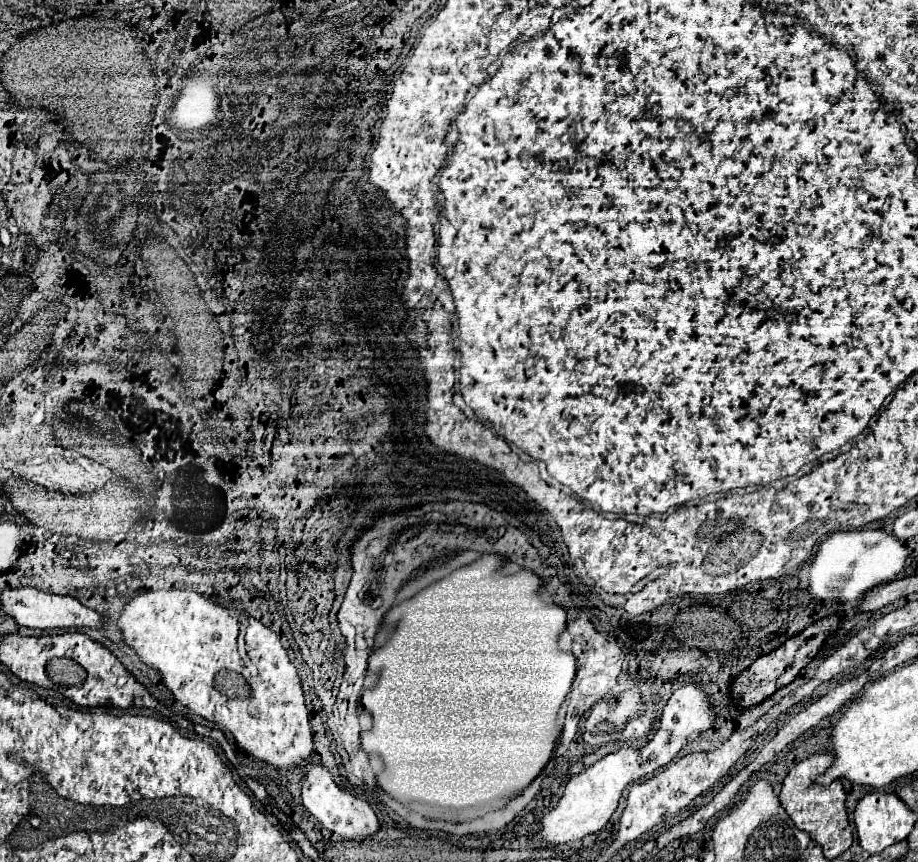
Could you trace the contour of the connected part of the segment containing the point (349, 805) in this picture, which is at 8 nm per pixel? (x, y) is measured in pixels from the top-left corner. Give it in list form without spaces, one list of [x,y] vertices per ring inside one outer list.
[[[310,764],[308,766],[306,778],[302,780],[302,802],[304,802],[306,810],[312,816],[316,816],[316,820],[324,828],[328,828],[330,832],[338,834],[340,838],[346,838],[346,840],[352,840],[352,838],[368,838],[368,836],[374,836],[374,834],[380,832],[378,818],[372,812],[372,808],[368,806],[368,802],[362,800],[362,798],[356,798],[354,794],[344,792],[334,782],[334,778],[330,776],[330,772],[326,768],[322,768],[322,766],[316,766],[316,764]]]

